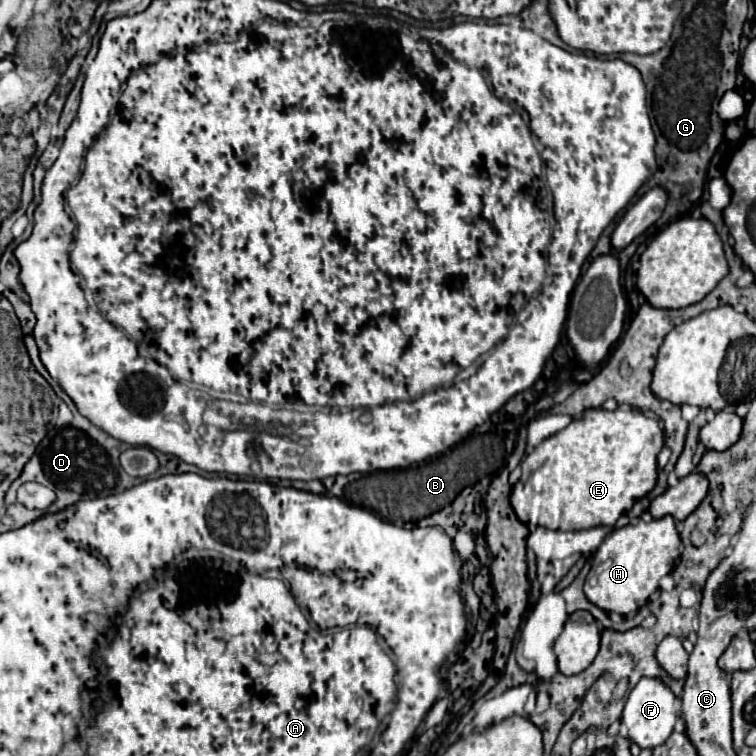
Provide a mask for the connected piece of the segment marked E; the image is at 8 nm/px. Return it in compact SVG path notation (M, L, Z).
M603 408L587 410L581 420L573 420L565 430L561 430L555 436L543 440L529 456L525 456L525 460L521 462L523 476L521 476L519 484L513 488L513 492L511 492L511 506L513 506L515 514L517 514L517 518L523 524L527 524L527 526L543 526L543 528L565 530L565 532L571 532L571 530L587 530L587 528L595 528L595 526L615 526L615 522L619 520L619 516L623 516L625 512L629 512L631 506L639 498L643 498L647 492L651 492L655 488L655 484L657 484L657 454L659 454L659 450L663 446L665 446L665 436L663 436L663 430L661 430L657 418L645 416L643 412L633 410L633 408L617 408L615 412L607 412Z

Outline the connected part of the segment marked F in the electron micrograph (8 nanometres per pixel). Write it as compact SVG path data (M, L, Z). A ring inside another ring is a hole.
M641 678L639 684L631 690L627 704L623 708L623 718L621 718L627 728L629 740L639 744L641 748L661 746L673 734L673 726L677 722L675 700L677 696L673 694L673 690L659 678Z

